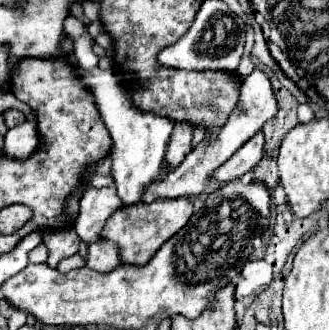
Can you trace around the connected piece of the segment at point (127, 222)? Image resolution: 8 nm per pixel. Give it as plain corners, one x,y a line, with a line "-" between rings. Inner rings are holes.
157,199
153,203
143,203
137,207
121,207
117,209
105,223
101,231
101,239
113,241
119,247
119,259
123,265
147,265
151,257
159,251
159,247
171,239
193,213
193,205
189,199

